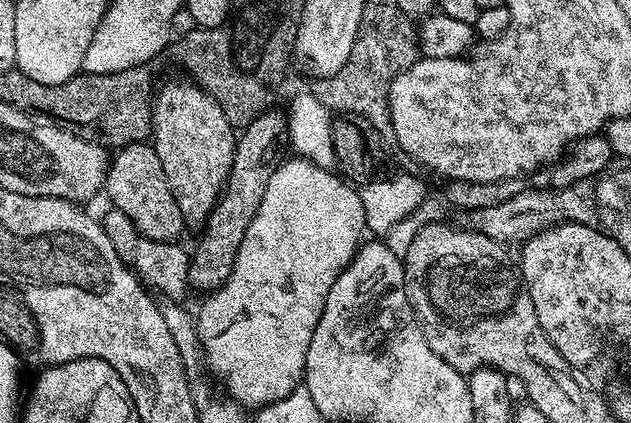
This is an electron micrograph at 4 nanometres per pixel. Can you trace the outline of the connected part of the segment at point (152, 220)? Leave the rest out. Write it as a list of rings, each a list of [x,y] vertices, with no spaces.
[[[151,142],[131,143],[111,156],[104,191],[108,195],[107,202],[122,209],[122,213],[134,221],[141,239],[174,243],[186,230],[184,214],[166,181],[166,173],[162,173],[162,161],[158,161],[158,153]]]

